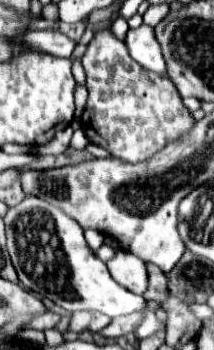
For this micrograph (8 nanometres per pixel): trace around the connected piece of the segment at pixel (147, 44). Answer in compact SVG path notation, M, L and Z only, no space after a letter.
M140 25L138 29L130 29L126 35L126 47L136 63L144 69L166 77L166 63L160 53L160 45L154 37L154 29L148 25Z

